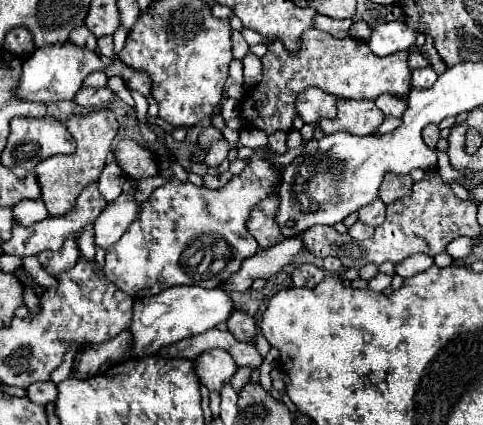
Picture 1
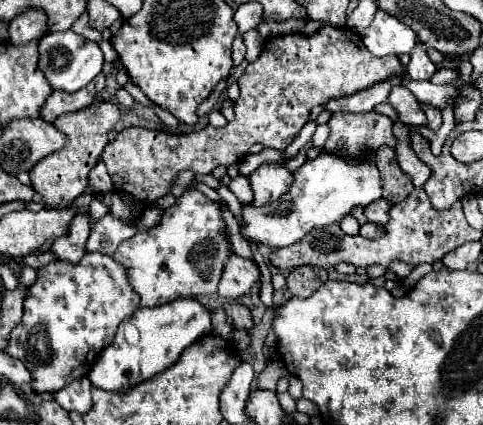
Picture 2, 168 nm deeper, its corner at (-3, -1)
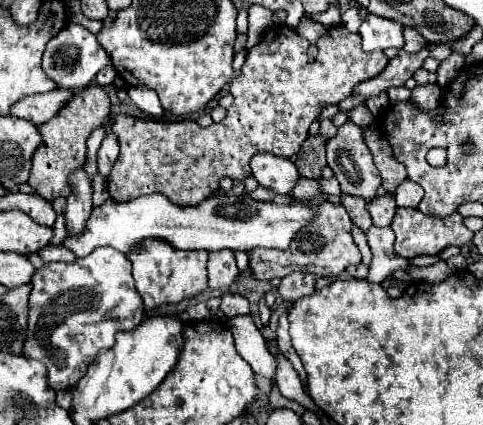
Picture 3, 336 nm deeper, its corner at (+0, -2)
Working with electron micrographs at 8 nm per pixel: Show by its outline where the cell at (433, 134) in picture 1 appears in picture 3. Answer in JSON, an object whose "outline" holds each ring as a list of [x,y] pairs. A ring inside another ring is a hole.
{"outline":[[[424,85],[424,87],[416,87],[412,91],[410,101],[414,103],[416,109],[420,109],[422,113],[430,113],[436,111],[440,107],[440,87],[438,85]]]}

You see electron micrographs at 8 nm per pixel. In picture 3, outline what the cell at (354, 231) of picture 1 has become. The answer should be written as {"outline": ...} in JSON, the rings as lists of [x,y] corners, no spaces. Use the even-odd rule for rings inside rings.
{"outline":[[[370,227],[366,231],[368,237],[368,245],[372,249],[372,263],[370,263],[370,271],[368,271],[368,281],[370,283],[382,283],[392,271],[396,269],[404,269],[408,265],[406,259],[398,257],[394,253],[394,233],[390,227]]]}

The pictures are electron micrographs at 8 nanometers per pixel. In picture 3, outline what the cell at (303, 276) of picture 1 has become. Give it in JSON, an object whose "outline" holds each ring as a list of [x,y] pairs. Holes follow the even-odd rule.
{"outline":[[[296,271],[296,273],[290,273],[290,275],[286,275],[282,279],[278,291],[280,291],[282,299],[298,301],[298,299],[302,299],[306,295],[312,295],[314,293],[314,285],[316,285],[316,275]]]}

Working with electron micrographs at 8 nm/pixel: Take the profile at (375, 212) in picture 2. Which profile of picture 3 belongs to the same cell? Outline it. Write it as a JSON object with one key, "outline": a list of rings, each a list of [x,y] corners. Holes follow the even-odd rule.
{"outline":[[[384,195],[368,203],[368,211],[376,227],[388,227],[394,217],[394,209],[396,209],[396,201],[392,195]]]}

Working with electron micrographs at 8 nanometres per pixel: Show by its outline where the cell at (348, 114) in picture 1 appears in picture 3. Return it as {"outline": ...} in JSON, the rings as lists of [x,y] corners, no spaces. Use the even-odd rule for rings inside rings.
{"outline":[[[346,121],[338,129],[336,137],[332,137],[328,141],[326,159],[334,171],[334,177],[340,181],[340,187],[346,195],[358,195],[358,197],[364,197],[366,201],[372,201],[376,195],[376,189],[380,187],[382,181],[380,181],[380,173],[372,161],[372,153],[364,143],[364,131],[366,131],[364,127],[352,123],[352,121]]]}

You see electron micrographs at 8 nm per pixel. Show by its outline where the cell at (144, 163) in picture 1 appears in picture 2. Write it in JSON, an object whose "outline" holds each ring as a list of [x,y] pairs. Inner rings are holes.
{"outline":[[[325,26],[323,30],[315,34],[285,34],[275,36],[265,42],[263,52],[255,62],[249,62],[245,68],[245,74],[237,80],[241,88],[241,96],[235,102],[235,122],[229,122],[223,128],[203,126],[189,134],[171,134],[171,132],[157,132],[157,130],[145,130],[145,128],[125,128],[117,134],[113,142],[105,146],[105,152],[101,160],[105,162],[109,176],[113,180],[113,186],[117,192],[127,192],[139,202],[153,204],[155,200],[169,194],[173,182],[177,180],[179,172],[191,170],[195,174],[211,174],[217,166],[231,166],[239,162],[243,156],[249,154],[249,148],[253,144],[265,144],[273,150],[285,150],[293,138],[299,134],[299,130],[307,124],[311,108],[325,104],[333,98],[343,98],[349,94],[355,94],[363,88],[369,88],[381,80],[387,80],[393,74],[403,74],[403,66],[397,56],[373,56],[363,44],[357,32],[351,32],[351,28],[335,28]]]}

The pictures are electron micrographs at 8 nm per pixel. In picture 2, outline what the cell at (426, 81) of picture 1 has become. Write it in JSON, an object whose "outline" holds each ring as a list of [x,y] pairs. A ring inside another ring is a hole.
{"outline":[[[417,44],[411,50],[411,62],[407,66],[407,76],[413,80],[429,80],[433,76],[433,72],[437,70],[437,66],[431,62],[431,58],[427,56],[427,48],[423,44]]]}

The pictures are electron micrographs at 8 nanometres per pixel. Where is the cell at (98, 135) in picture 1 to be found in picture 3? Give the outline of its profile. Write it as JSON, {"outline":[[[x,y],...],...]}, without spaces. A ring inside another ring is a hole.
{"outline":[[[92,85],[84,91],[78,91],[62,109],[60,113],[46,121],[44,125],[38,125],[38,131],[42,133],[42,145],[36,149],[32,157],[32,171],[28,185],[46,201],[54,201],[56,197],[68,197],[70,195],[70,183],[68,177],[80,169],[86,161],[86,139],[90,133],[100,127],[106,117],[110,115],[110,99],[106,91],[100,85]]]}

